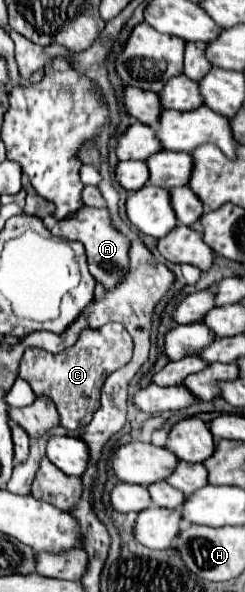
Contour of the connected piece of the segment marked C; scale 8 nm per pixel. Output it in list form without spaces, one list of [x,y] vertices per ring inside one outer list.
[[[107,323],[101,329],[83,329],[77,343],[59,355],[51,355],[39,347],[27,347],[19,365],[19,377],[31,383],[39,397],[49,397],[65,429],[81,429],[91,423],[93,413],[99,409],[101,387],[113,371],[131,361],[133,341],[121,323]]]

